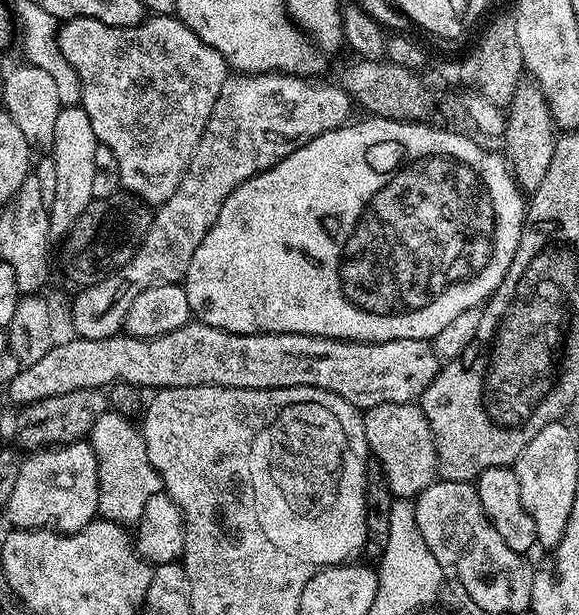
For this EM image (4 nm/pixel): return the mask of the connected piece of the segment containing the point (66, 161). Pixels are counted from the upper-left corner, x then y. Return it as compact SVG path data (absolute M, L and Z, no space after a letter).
M82 106L63 107L60 117L56 117L56 137L52 148L56 165L56 197L48 204L51 240L65 240L72 225L80 221L80 213L94 202L92 180L96 174L96 149L99 145L96 133L92 133L92 121L88 121L88 113L84 113Z

